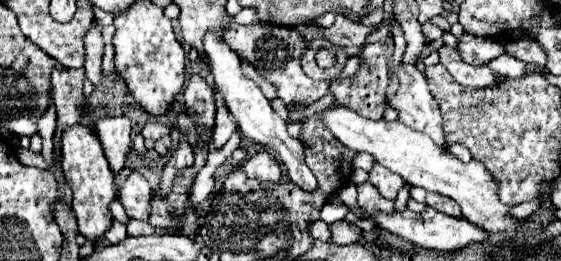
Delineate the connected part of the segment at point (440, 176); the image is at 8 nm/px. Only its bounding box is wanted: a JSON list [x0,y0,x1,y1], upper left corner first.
[315,105,519,237]

